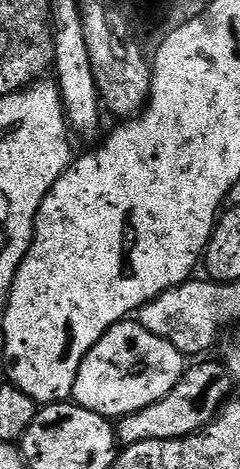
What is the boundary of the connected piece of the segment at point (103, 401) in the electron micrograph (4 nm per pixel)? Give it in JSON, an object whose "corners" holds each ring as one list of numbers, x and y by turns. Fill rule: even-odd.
{"corners":[[123,321,107,329,84,357,72,399,84,409,114,421,160,401,182,380,187,366,187,360,171,343,148,333,137,321]]}

